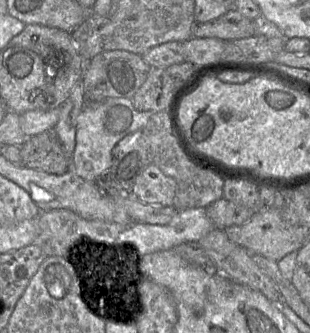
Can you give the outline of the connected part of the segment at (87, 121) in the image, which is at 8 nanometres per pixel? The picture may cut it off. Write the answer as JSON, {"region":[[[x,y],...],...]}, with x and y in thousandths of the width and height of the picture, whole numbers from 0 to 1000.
{"region":[[[352,291],[326,306],[284,306],[245,357],[242,444],[229,471],[229,514],[274,544],[306,547],[310,535],[355,514],[361,495],[361,450],[406,405],[455,390],[494,336],[445,333],[419,294]]]}

